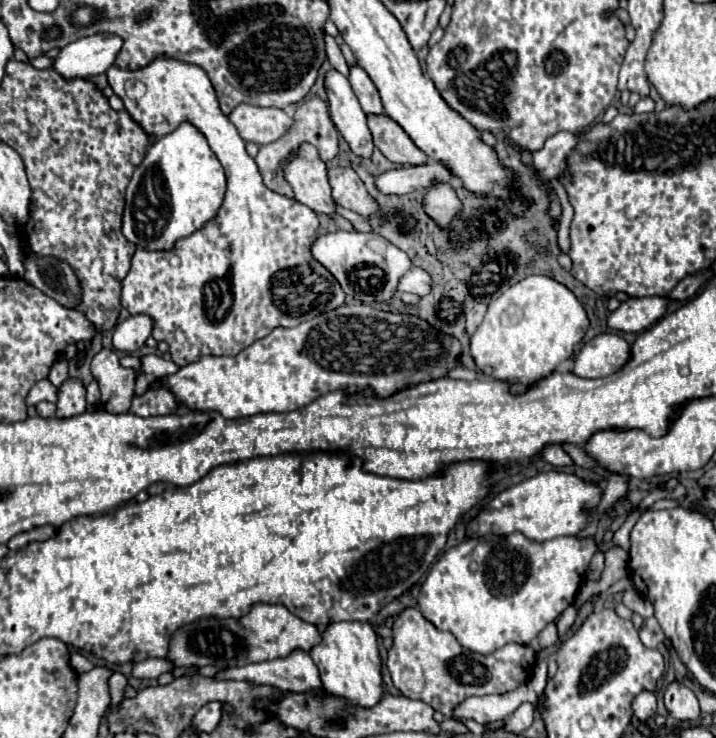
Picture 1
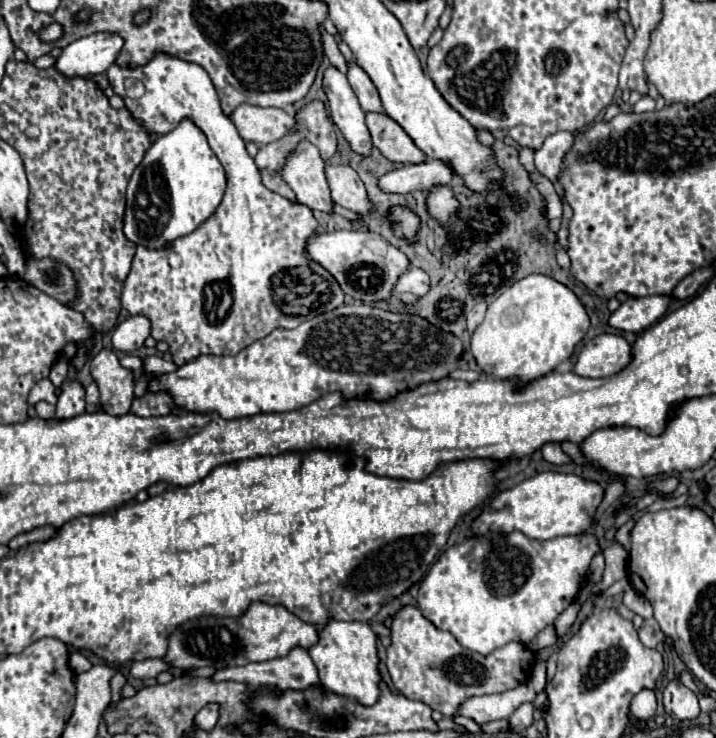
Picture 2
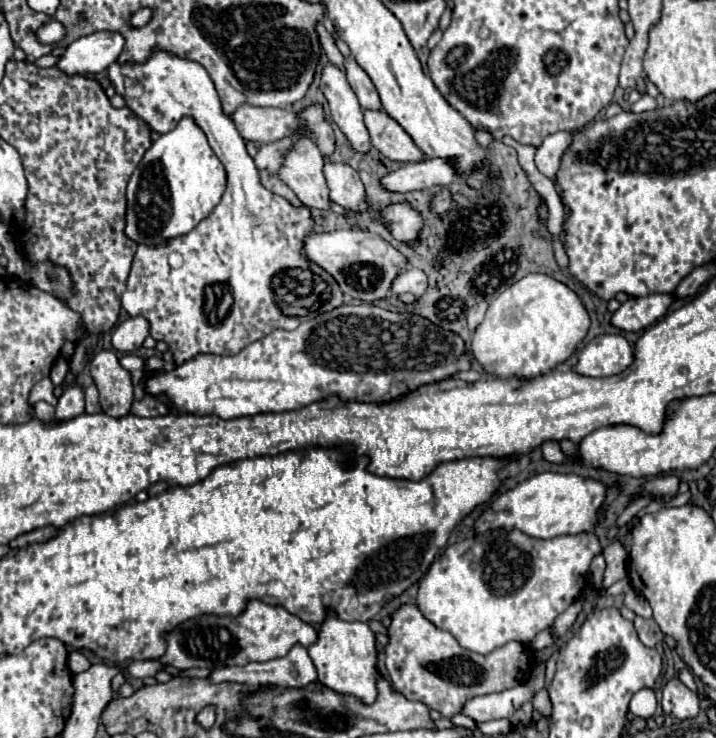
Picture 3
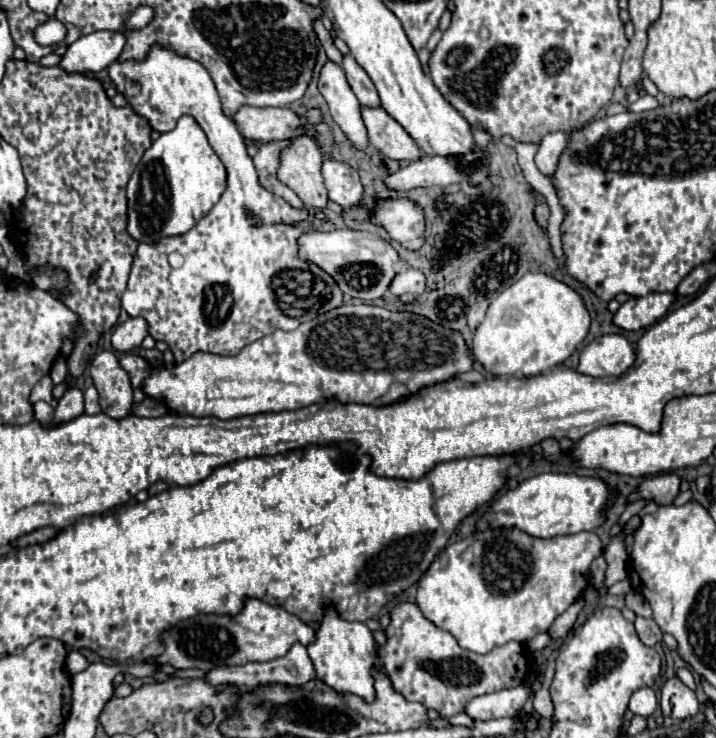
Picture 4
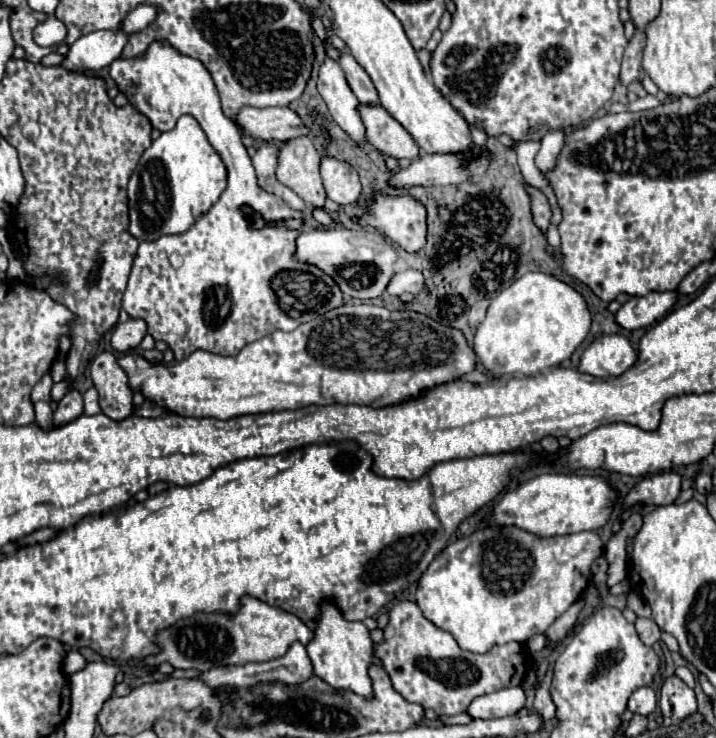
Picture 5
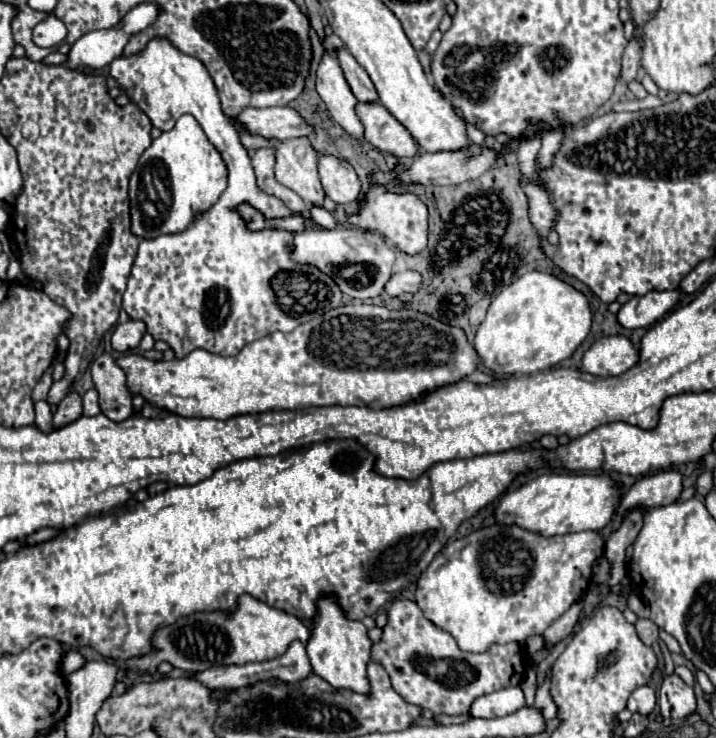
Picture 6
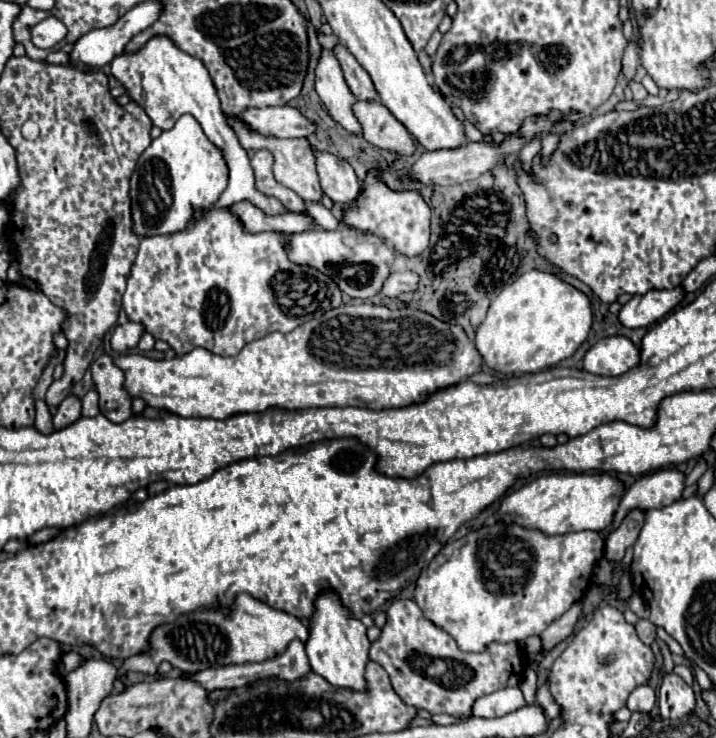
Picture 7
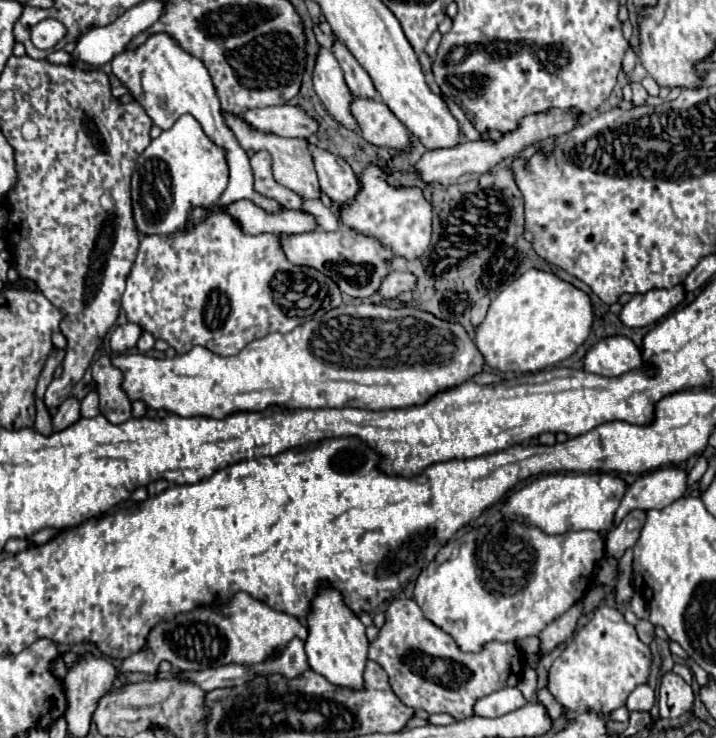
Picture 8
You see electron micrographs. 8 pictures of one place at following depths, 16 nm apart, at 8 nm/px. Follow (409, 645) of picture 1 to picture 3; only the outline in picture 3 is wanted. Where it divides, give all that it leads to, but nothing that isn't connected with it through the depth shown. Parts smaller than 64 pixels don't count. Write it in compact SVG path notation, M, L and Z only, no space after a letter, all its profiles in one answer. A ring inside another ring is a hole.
M404 604L392 614L390 644L386 646L386 670L394 688L408 700L418 700L438 710L442 716L452 718L460 712L462 704L474 696L494 694L514 688L522 680L520 660L530 662L530 648L520 642L508 642L482 656L464 650L450 632L436 628L422 616L418 606Z

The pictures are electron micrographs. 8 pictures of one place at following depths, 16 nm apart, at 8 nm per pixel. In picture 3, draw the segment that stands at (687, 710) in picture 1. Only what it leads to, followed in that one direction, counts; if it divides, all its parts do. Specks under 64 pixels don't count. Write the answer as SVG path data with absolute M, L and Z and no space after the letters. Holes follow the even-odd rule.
M678 678L670 680L662 692L662 708L666 714L672 714L678 720L696 718L700 712L698 696L688 690Z

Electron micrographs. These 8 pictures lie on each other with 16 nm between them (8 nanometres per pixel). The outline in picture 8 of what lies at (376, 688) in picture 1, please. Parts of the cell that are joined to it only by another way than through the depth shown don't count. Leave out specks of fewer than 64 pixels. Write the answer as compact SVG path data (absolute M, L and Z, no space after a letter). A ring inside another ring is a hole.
M332 586L318 590L312 600L312 614L308 616L308 638L306 638L308 664L314 672L322 674L328 682L340 688L364 690L364 666L368 662L368 638L366 626L348 610L342 596Z

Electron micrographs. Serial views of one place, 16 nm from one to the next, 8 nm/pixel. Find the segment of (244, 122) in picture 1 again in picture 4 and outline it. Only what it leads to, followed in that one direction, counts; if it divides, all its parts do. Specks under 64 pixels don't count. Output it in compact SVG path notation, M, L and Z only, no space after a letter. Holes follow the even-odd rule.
M240 106L232 120L242 138L254 140L258 144L300 136L304 132L300 118L288 108Z

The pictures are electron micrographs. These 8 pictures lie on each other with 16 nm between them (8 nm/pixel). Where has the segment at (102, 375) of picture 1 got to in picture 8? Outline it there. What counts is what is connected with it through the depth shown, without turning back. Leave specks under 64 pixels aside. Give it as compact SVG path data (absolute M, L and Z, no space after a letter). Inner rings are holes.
M100 356L92 362L92 378L100 394L100 412L112 422L122 424L132 418L132 402L122 388L122 372L112 364L110 356Z

